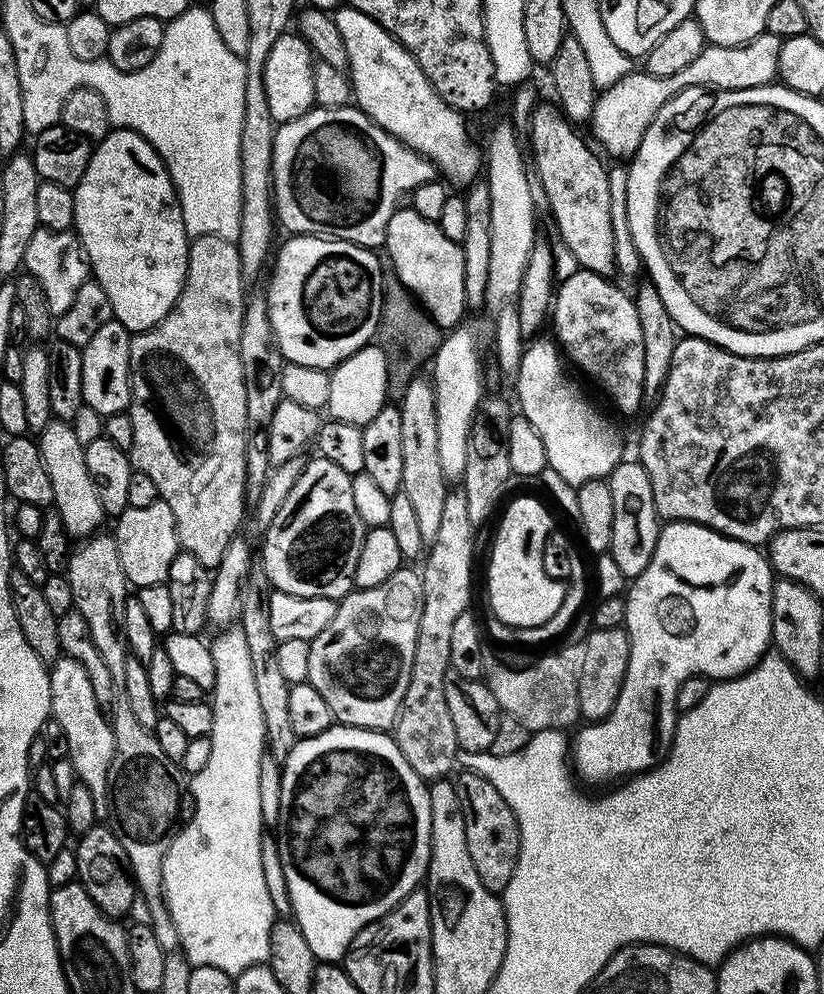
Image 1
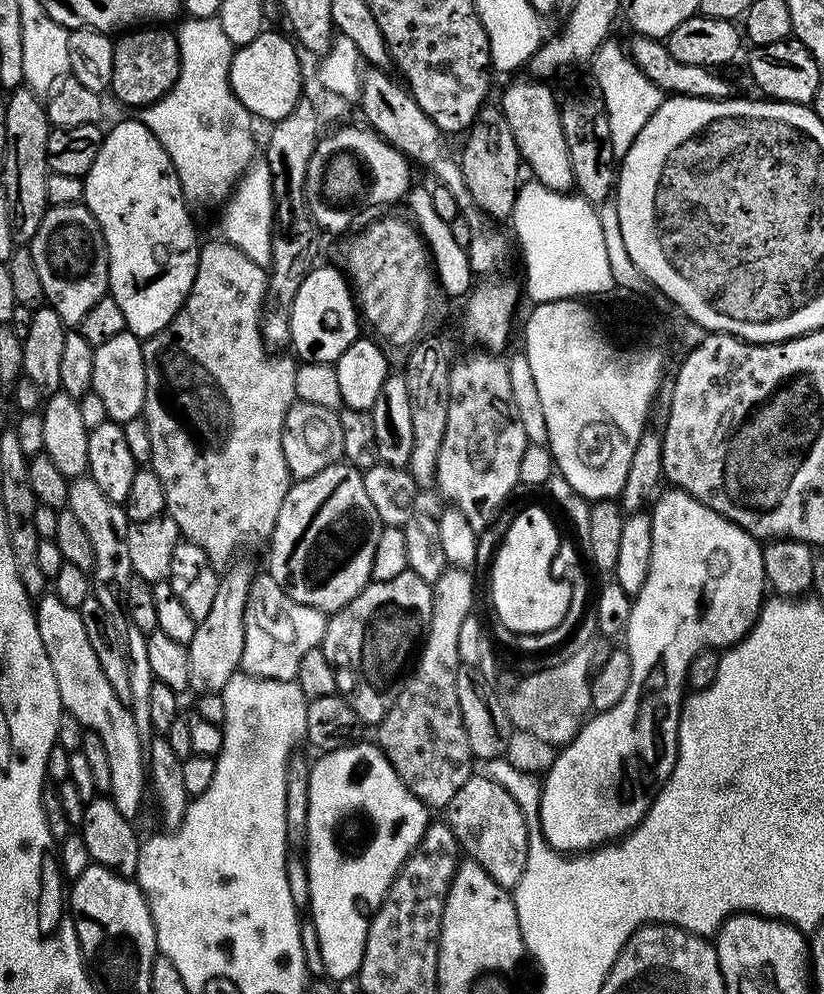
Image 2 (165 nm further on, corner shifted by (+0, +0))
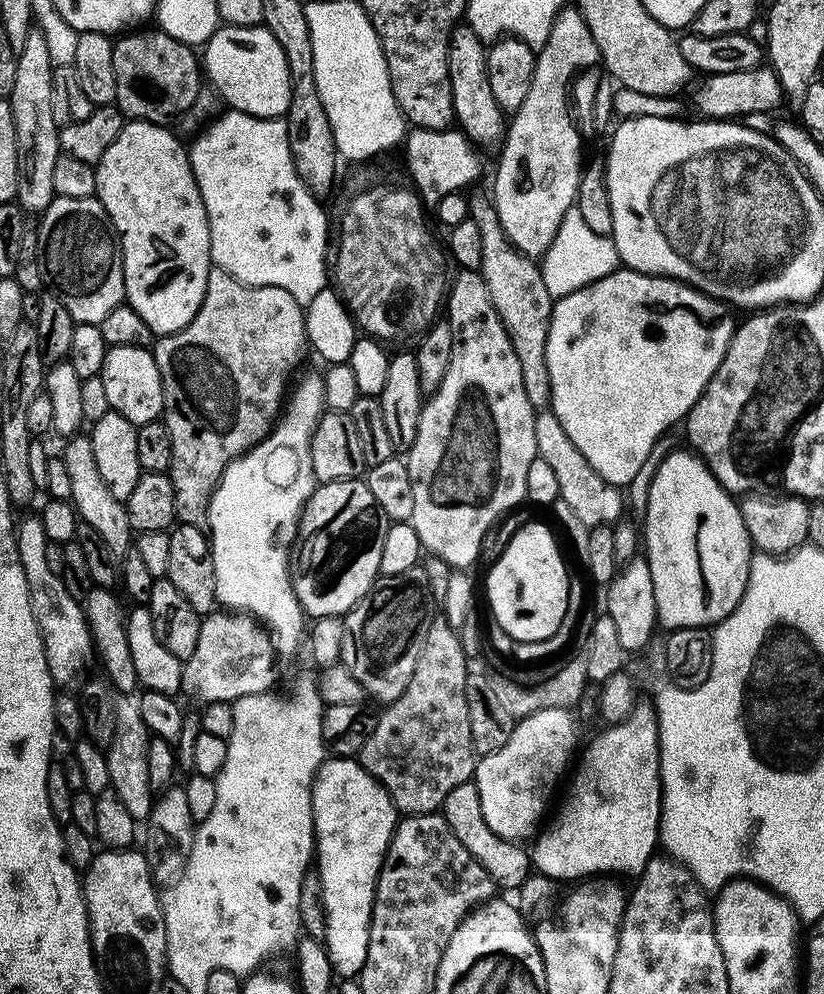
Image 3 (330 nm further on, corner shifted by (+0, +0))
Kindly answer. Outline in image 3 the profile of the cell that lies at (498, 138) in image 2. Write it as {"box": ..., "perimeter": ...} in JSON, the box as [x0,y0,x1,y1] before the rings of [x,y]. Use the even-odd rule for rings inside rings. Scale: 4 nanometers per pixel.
{"box":[448,22,506,146],"perimeter":[[[467,22],[457,24],[450,34],[448,47],[450,94],[459,131],[477,146],[499,145],[506,135],[506,113],[500,109],[498,102],[494,102],[494,93],[490,90],[490,77],[486,74],[487,57],[485,40],[478,38],[478,34],[474,34]]]}

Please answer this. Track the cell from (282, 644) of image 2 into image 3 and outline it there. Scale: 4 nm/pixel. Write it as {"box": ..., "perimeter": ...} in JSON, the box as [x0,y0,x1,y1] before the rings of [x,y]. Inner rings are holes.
{"box":[183,610,278,705],"perimeter":[[[213,610],[201,619],[198,646],[194,646],[194,654],[184,661],[183,695],[193,696],[194,699],[200,700],[201,705],[206,705],[215,700],[231,702],[240,696],[272,692],[276,684],[276,659],[278,653],[271,635],[251,615],[233,614],[228,610]]]}

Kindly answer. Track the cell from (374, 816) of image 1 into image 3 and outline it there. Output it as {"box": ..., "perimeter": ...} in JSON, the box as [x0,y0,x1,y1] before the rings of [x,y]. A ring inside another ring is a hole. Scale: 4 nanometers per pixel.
{"box":[312,758,398,977],"perimeter":[[[328,758],[312,784],[312,821],[316,827],[315,855],[322,878],[326,930],[322,943],[328,949],[337,977],[359,977],[366,962],[376,879],[396,828],[398,813],[387,790],[356,758]]]}

